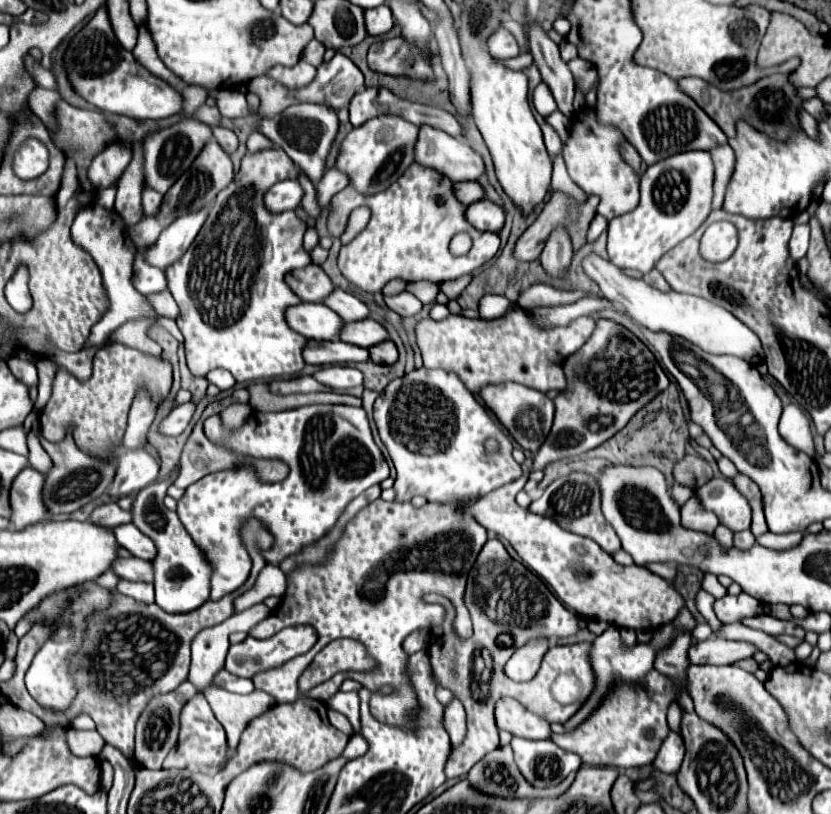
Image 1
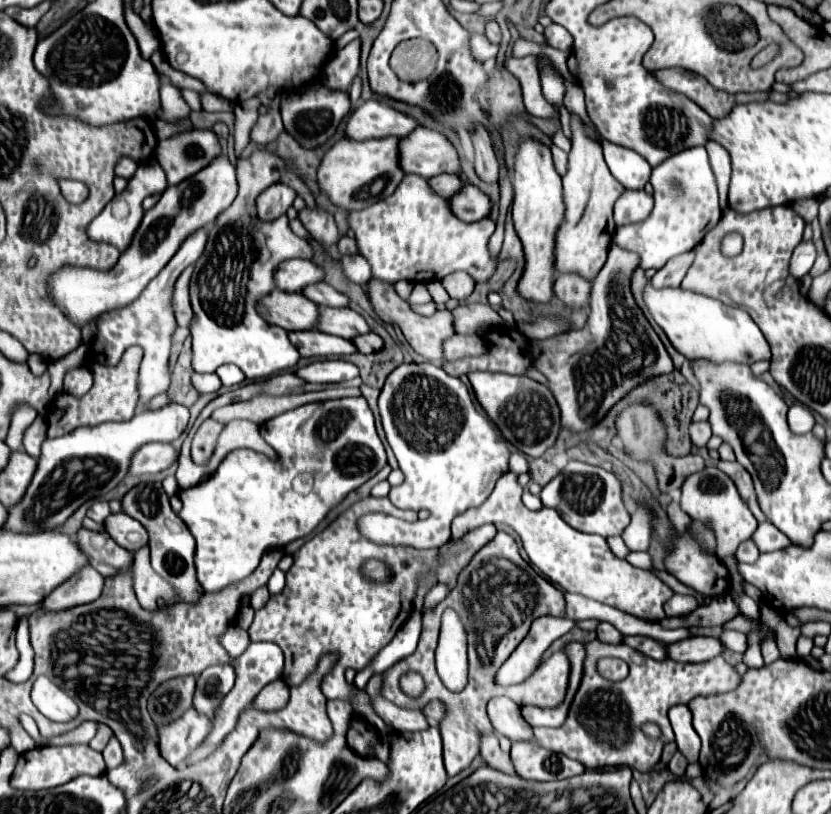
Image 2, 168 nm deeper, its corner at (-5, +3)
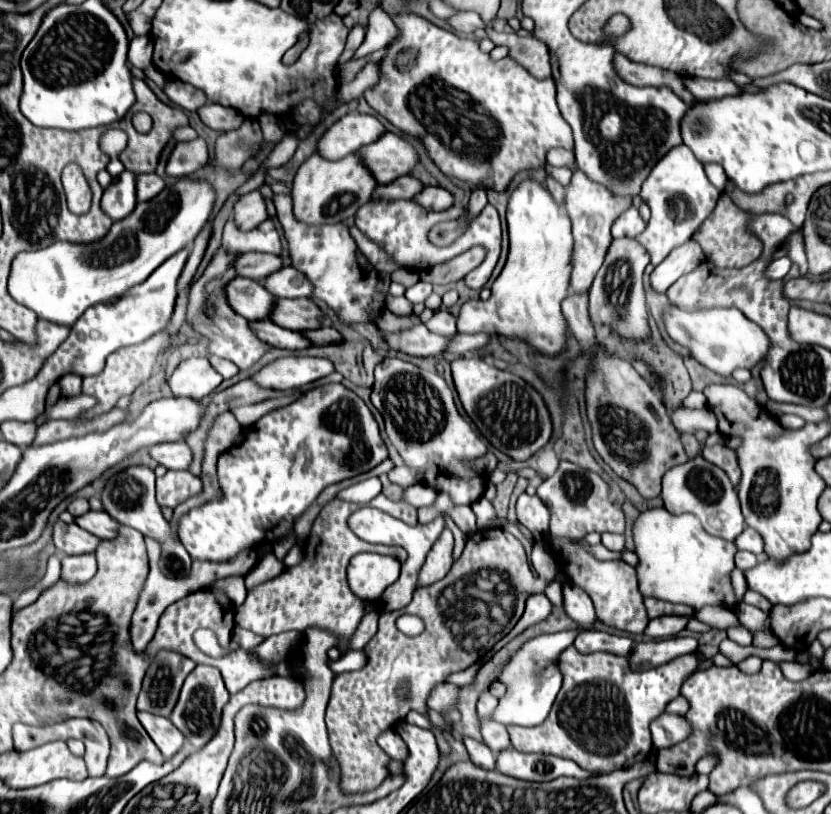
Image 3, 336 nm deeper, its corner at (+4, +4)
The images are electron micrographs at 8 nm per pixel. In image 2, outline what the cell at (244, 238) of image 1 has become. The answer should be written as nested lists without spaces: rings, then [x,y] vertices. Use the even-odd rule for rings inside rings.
[[[257,150],[251,158],[239,160],[237,162],[237,184],[239,184],[239,194],[235,202],[217,218],[215,228],[211,230],[209,244],[203,252],[203,256],[195,264],[195,272],[191,278],[191,304],[193,304],[193,320],[191,320],[191,336],[193,336],[193,370],[195,372],[215,372],[221,364],[235,364],[243,370],[243,374],[249,380],[257,378],[267,378],[273,376],[281,370],[295,368],[299,360],[297,348],[287,338],[287,332],[267,324],[259,314],[257,314],[257,300],[261,296],[267,296],[275,284],[273,284],[273,270],[277,264],[289,258],[311,258],[311,246],[307,240],[295,236],[289,228],[287,216],[281,216],[273,222],[261,222],[255,216],[255,198],[273,182],[277,182],[283,174],[283,162],[265,152]]]

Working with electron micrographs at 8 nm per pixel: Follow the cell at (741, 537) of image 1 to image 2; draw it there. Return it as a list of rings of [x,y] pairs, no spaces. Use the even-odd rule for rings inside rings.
[[[747,540],[747,542],[741,544],[741,548],[737,550],[737,560],[739,560],[739,562],[753,564],[757,558],[759,558],[759,550],[757,550],[757,546],[753,544],[753,540]]]

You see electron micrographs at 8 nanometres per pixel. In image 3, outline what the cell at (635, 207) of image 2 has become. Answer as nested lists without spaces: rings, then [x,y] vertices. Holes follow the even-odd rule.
[[[632,205],[628,211],[624,211],[616,219],[616,223],[612,225],[612,235],[614,237],[636,237],[640,231],[644,231],[644,227],[646,227],[646,223],[640,217],[638,207]]]

